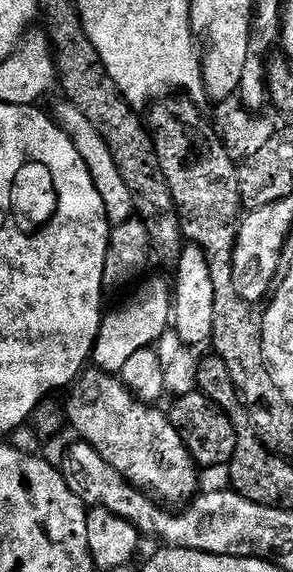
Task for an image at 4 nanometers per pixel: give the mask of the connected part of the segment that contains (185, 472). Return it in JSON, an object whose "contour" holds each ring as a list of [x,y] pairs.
{"contour":[[[95,368],[85,369],[80,377],[72,383],[67,394],[67,425],[83,441],[91,444],[98,452],[98,456],[102,456],[102,460],[106,460],[106,464],[110,464],[110,468],[114,468],[114,472],[121,474],[131,486],[136,487],[137,490],[143,490],[145,494],[164,504],[180,501],[183,503],[185,500],[196,497],[201,489],[201,471],[190,456],[182,436],[178,436],[174,424],[168,419],[167,413],[163,409],[161,411],[156,410],[160,408],[141,402],[117,375],[108,374],[105,370]]]}

